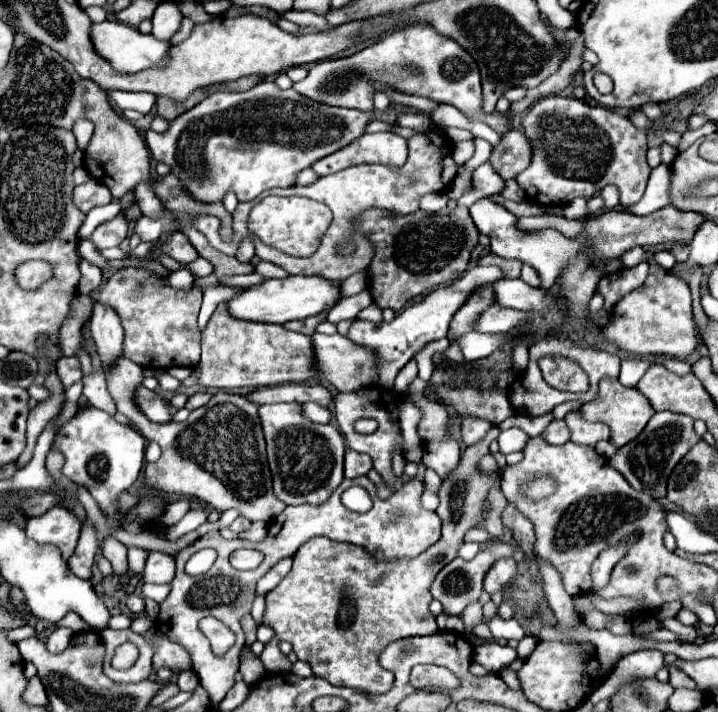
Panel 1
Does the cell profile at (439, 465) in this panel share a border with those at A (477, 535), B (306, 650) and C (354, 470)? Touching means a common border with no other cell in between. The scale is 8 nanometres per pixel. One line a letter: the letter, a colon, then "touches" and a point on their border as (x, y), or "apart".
A: apart
B: touches (455, 468)
C: apart

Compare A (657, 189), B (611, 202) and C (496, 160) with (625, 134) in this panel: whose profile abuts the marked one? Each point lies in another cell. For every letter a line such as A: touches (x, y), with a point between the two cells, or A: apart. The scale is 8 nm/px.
A: touches (644, 191)
B: touches (616, 188)
C: touches (530, 151)

